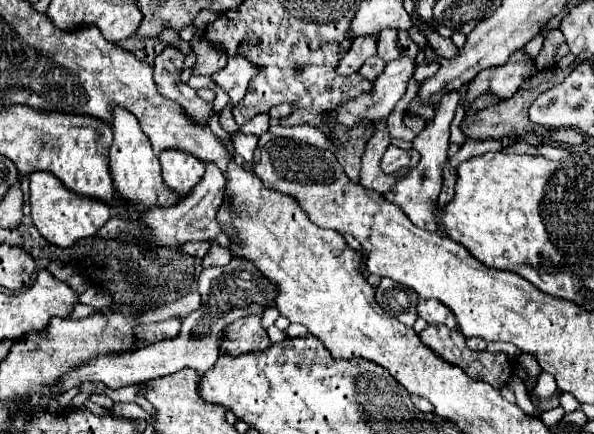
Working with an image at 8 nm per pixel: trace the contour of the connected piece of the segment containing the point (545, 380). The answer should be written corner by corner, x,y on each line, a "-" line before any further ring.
546,372
540,374
536,388
534,388
534,394
540,398
550,398
552,394
556,394
556,382
554,382
552,374
546,374

